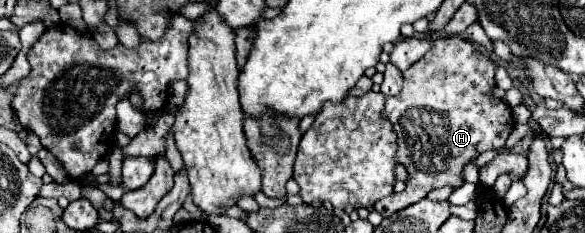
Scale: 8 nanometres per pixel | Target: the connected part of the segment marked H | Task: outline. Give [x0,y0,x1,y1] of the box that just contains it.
[382,36,514,194]

